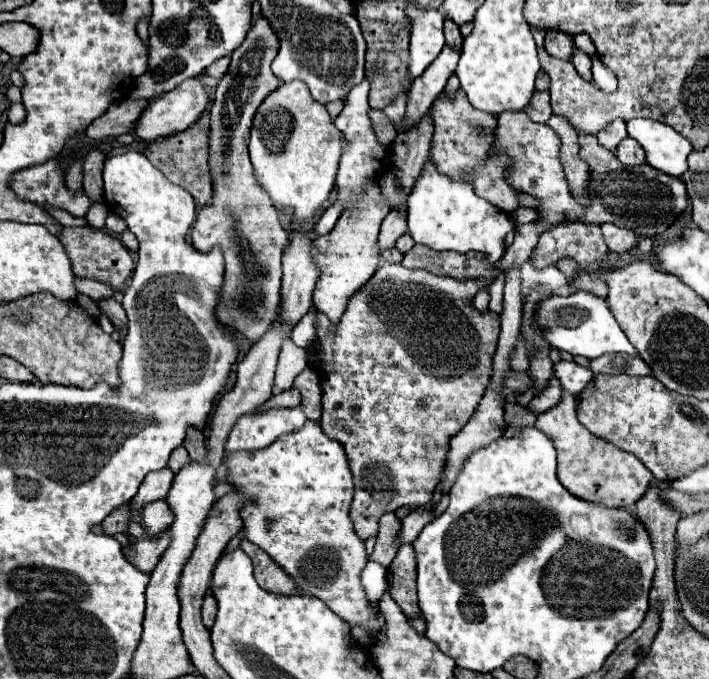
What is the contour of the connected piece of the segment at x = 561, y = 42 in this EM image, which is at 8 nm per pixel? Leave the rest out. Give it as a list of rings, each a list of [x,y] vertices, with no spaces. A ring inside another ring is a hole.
[[[546,30],[544,48],[554,58],[562,58],[562,60],[572,58],[572,38],[560,30]]]

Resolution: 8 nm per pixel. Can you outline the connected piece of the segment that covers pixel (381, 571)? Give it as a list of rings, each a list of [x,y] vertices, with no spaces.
[[[368,562],[364,572],[362,572],[362,584],[368,592],[368,600],[374,604],[380,600],[380,596],[388,590],[386,582],[386,568],[380,566],[378,562]]]

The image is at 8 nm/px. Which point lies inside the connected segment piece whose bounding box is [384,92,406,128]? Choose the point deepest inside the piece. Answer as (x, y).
(396, 111)

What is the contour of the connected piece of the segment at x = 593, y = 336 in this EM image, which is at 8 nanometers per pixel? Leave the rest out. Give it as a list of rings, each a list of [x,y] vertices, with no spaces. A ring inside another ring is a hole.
[[[574,292],[566,298],[548,296],[536,306],[534,324],[540,328],[544,340],[548,340],[552,348],[566,350],[572,356],[584,356],[592,360],[608,352],[636,352],[636,348],[628,342],[626,334],[616,324],[606,300],[600,300],[598,296],[588,292]]]

